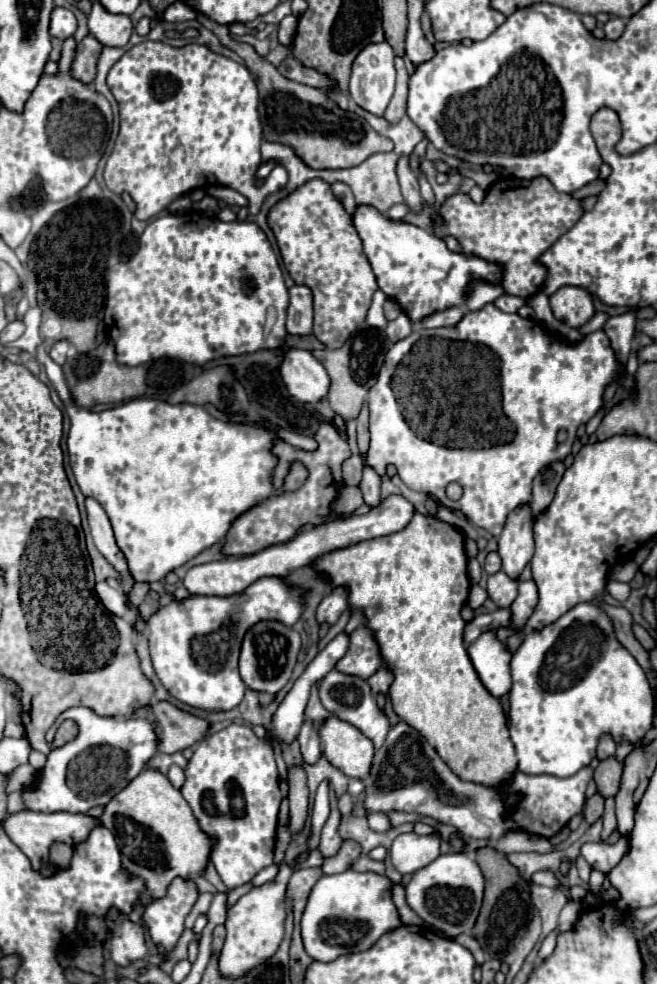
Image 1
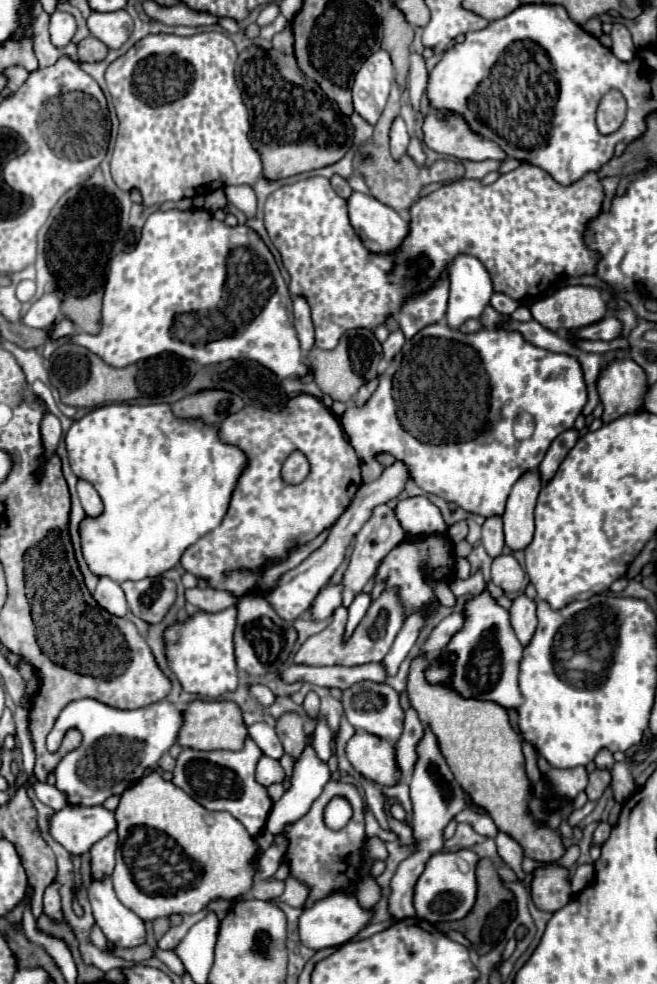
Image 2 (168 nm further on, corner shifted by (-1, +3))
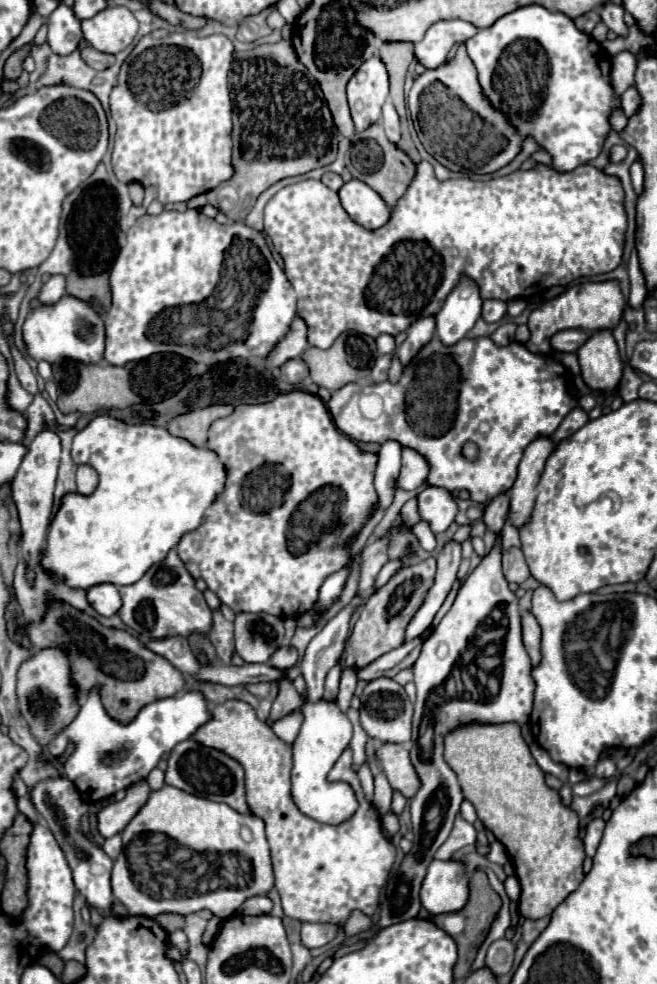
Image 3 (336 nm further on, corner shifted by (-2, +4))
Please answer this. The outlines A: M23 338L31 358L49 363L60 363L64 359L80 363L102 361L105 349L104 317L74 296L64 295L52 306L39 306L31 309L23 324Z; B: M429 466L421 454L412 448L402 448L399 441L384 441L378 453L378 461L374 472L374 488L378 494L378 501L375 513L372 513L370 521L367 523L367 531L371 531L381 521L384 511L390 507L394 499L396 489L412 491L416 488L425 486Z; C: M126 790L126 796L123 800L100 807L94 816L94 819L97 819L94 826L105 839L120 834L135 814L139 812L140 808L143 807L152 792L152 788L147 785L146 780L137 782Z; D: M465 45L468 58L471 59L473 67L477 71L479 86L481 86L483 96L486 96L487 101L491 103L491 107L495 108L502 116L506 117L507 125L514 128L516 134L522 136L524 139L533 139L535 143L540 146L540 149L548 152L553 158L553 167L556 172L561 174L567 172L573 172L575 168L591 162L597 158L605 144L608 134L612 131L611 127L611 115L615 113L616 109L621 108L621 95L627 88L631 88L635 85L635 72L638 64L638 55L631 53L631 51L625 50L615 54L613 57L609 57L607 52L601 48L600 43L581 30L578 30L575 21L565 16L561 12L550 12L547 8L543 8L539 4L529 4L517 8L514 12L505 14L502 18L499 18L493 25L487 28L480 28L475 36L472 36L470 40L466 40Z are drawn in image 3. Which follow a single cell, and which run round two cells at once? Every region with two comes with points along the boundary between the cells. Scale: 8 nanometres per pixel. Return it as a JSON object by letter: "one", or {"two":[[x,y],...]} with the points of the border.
{"A":"one","B":{"two":[[402,448],[401,463],[394,482],[396,488]]},"C":"one","D":{"two":[[610,58],[612,88],[620,95]]}}

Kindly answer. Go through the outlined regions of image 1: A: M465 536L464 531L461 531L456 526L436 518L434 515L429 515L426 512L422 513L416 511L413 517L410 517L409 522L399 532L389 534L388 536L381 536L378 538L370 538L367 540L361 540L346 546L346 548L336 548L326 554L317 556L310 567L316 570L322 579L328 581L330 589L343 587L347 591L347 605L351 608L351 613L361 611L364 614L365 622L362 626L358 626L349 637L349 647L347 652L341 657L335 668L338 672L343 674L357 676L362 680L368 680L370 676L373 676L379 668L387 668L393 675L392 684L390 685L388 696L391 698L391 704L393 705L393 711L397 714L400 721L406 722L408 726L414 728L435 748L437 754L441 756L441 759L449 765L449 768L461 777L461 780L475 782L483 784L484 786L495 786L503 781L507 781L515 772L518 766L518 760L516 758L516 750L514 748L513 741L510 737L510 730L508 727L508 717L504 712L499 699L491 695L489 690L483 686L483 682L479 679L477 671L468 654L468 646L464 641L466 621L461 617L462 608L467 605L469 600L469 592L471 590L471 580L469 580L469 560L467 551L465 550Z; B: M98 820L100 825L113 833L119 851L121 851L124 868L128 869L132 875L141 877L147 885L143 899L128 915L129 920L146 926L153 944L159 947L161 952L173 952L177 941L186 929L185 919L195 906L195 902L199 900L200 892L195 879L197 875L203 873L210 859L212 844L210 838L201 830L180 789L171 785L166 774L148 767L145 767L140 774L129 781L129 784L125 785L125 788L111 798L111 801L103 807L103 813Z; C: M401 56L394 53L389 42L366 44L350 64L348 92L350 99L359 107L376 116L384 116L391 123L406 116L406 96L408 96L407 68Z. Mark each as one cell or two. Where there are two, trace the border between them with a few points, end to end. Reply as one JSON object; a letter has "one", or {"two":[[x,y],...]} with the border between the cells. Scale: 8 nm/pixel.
{"A":{"two":[[364,623],[372,633],[373,639],[377,644],[382,666]]},"B":{"two":[[194,880],[188,876],[175,876],[163,895],[151,899],[144,906],[140,922]]},"C":{"two":[[395,54],[393,57],[395,86],[383,112],[384,115]]}}

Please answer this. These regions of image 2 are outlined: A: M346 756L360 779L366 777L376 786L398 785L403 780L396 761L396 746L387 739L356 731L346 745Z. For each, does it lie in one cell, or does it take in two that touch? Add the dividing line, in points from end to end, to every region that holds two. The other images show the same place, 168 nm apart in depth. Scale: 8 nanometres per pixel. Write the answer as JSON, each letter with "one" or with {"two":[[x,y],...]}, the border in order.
{"A":"one"}

